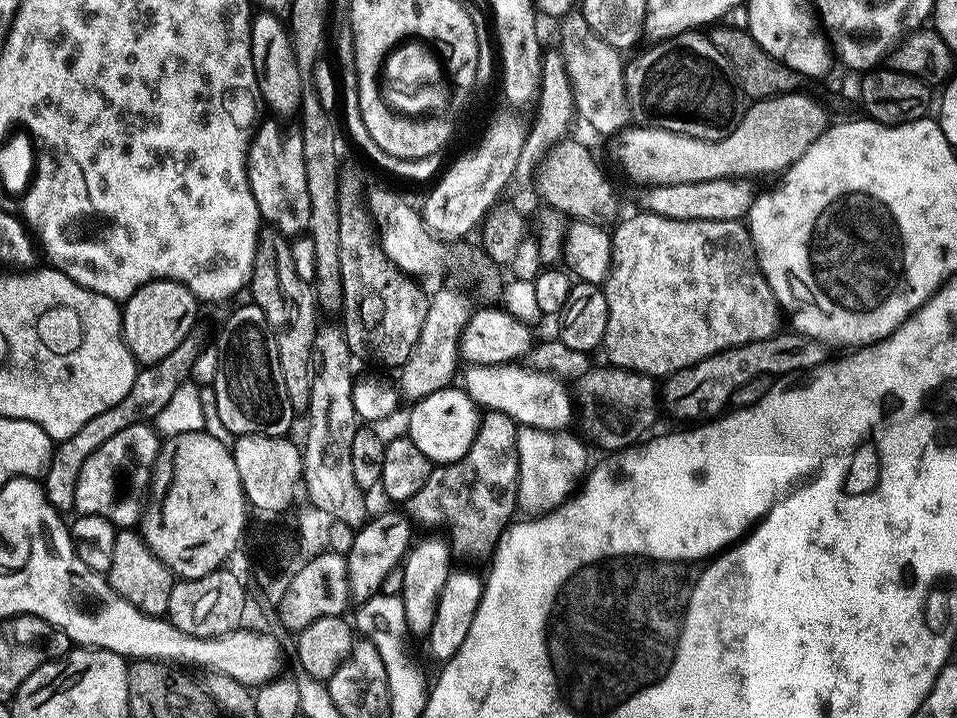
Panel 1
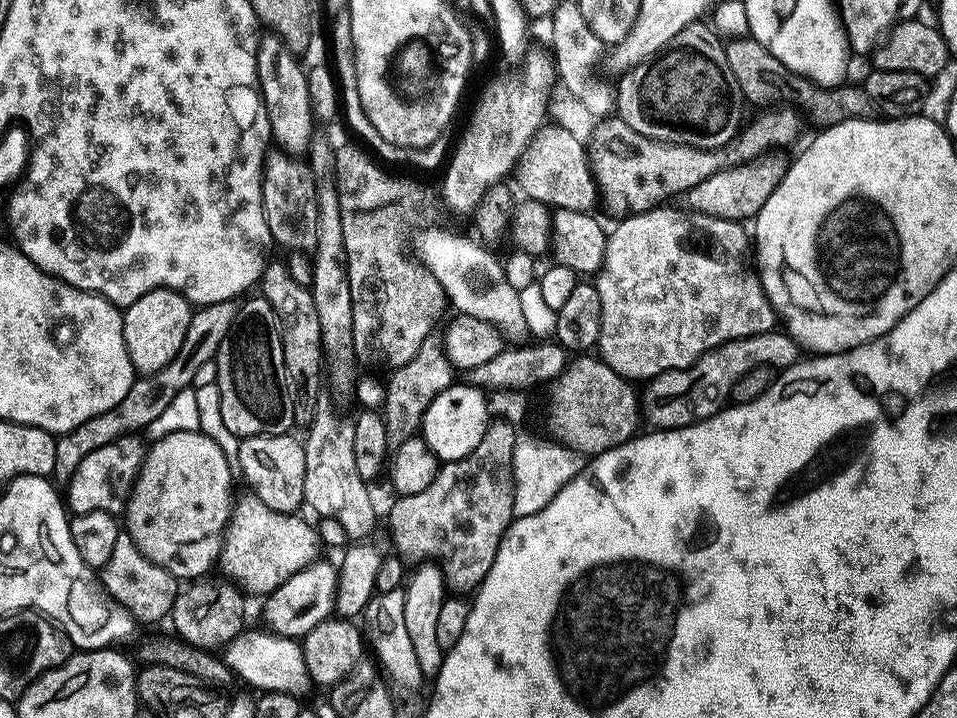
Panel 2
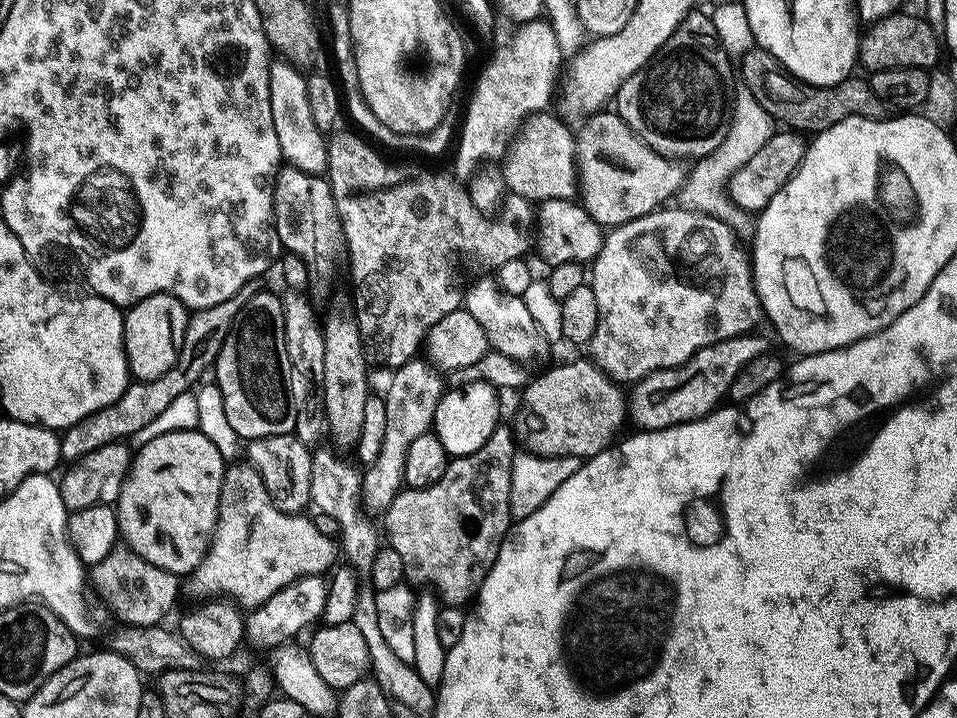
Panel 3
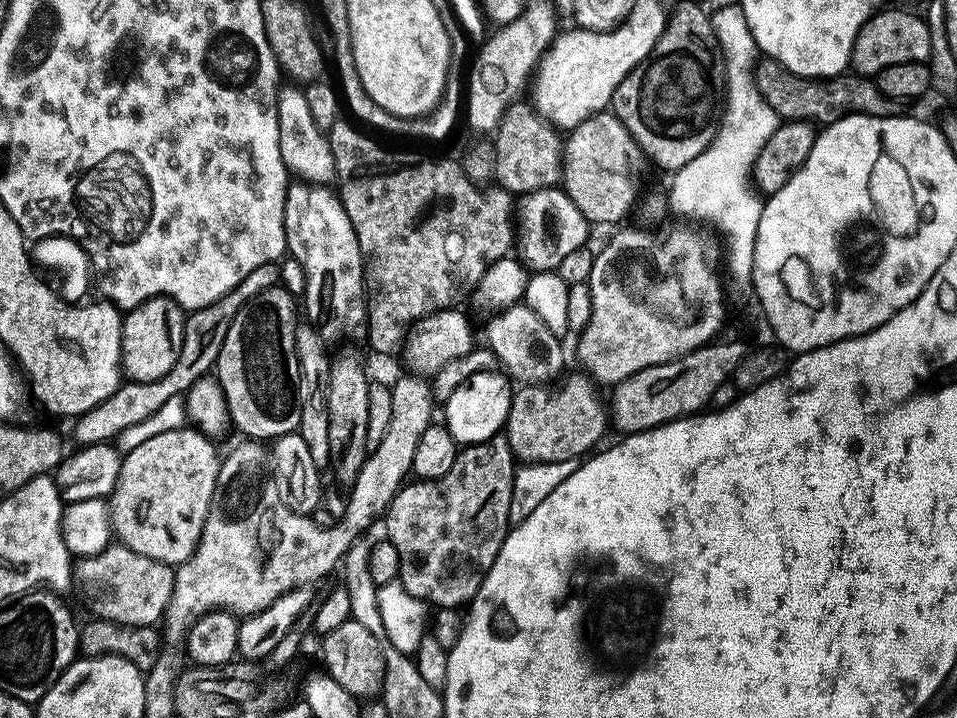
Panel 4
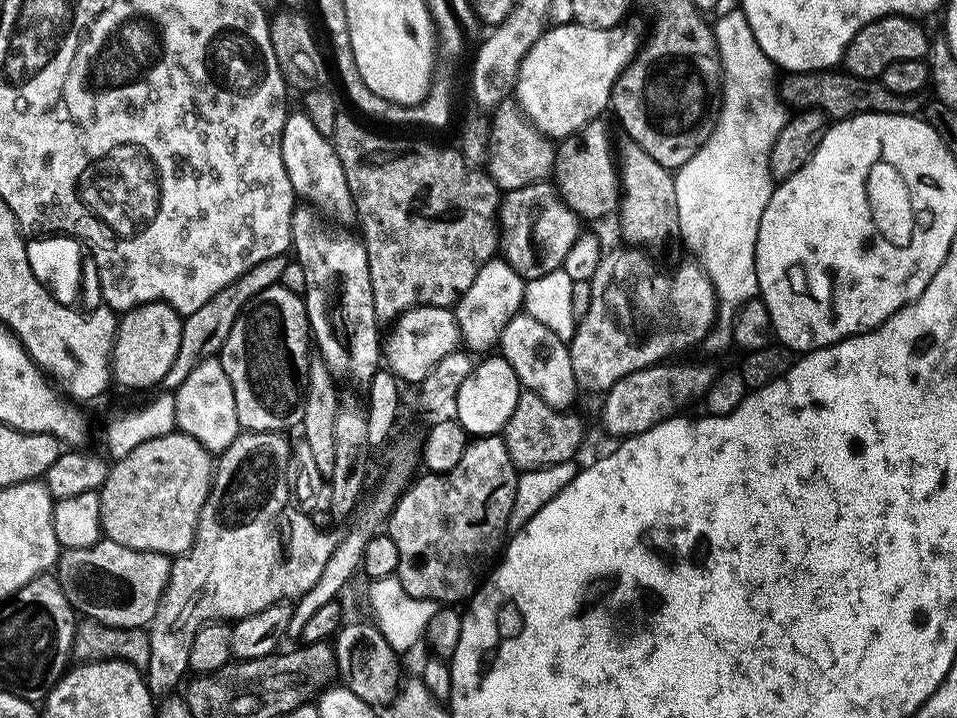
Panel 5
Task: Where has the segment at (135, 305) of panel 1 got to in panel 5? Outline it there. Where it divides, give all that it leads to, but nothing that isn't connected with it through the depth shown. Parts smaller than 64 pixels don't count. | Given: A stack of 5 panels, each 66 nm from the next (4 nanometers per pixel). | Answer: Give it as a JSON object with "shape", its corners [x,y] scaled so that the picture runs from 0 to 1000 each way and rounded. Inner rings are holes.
{"shape":[[[169,418],[146,423],[129,436],[121,454],[121,475],[117,479],[116,522],[130,540],[159,540],[171,531],[182,499],[186,499],[186,482],[190,476],[191,444],[187,435]]]}

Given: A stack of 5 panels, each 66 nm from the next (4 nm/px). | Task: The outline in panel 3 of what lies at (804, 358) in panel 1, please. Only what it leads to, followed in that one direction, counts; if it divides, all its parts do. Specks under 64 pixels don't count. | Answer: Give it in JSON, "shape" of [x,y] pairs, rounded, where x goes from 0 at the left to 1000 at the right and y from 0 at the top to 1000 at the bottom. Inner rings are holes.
{"shape":[[[778,465],[747,474],[742,482],[729,486],[715,507],[706,513],[689,513],[664,531],[659,536],[660,547],[657,545],[654,552],[655,584],[661,585],[666,597],[687,602],[705,591],[731,585],[747,574],[760,553],[767,526],[771,526],[771,515],[775,515],[780,504],[792,499],[792,493],[804,489],[805,479],[790,467]]]}

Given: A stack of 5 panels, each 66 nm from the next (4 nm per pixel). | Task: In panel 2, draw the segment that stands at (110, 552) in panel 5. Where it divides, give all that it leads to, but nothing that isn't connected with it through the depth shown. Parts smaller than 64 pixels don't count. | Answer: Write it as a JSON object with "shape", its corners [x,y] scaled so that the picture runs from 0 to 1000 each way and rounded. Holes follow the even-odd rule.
{"shape":[[[126,744],[123,755],[119,755],[119,772],[115,772],[115,783],[111,783],[102,806],[109,815],[109,823],[127,843],[142,866],[167,864],[170,858],[172,862],[180,851],[186,823],[185,804],[179,802],[169,788],[158,786],[132,744]]]}

